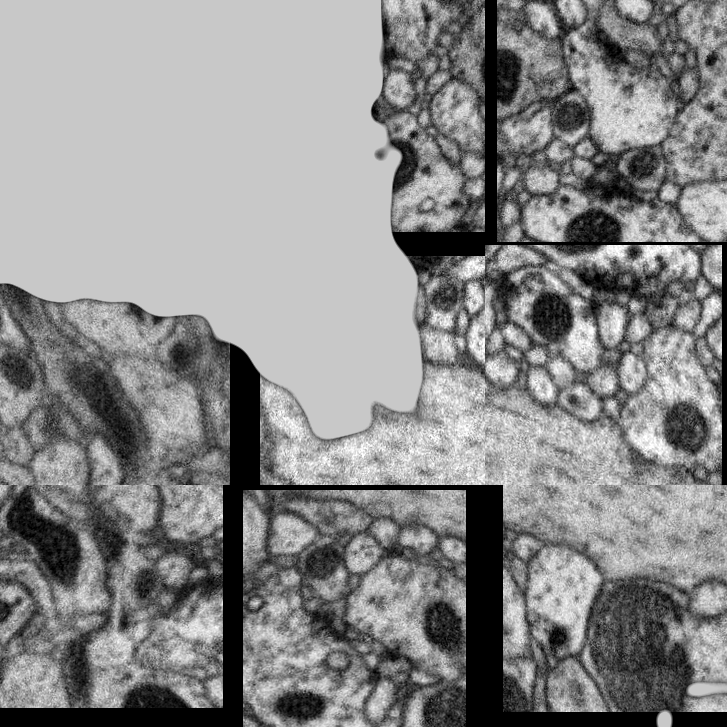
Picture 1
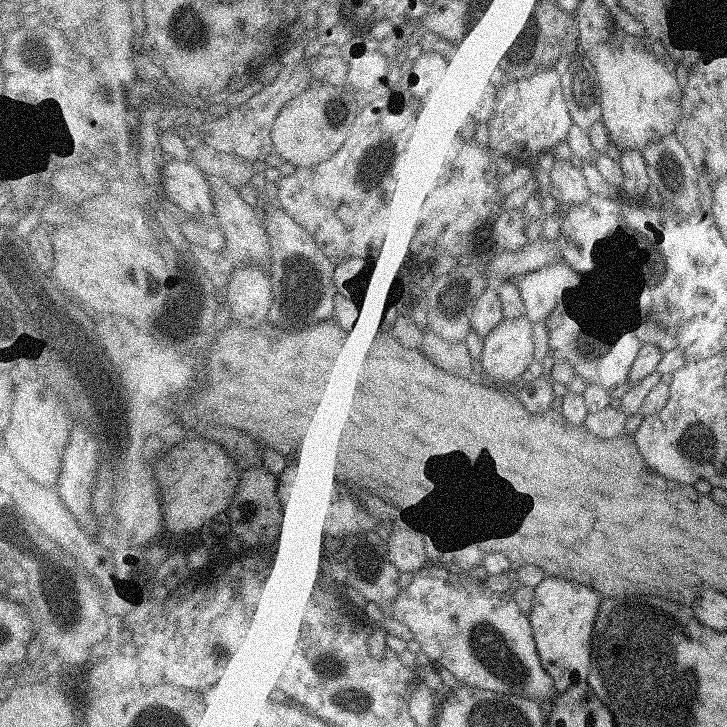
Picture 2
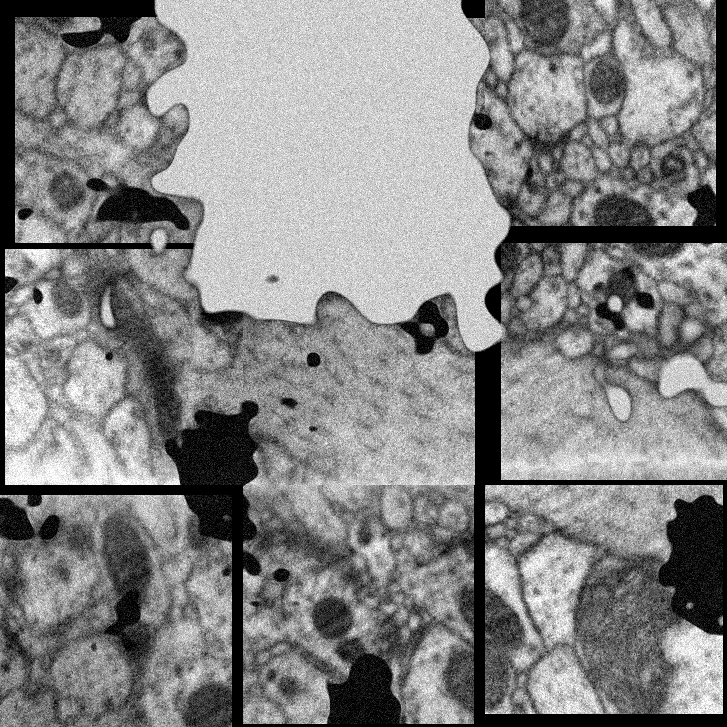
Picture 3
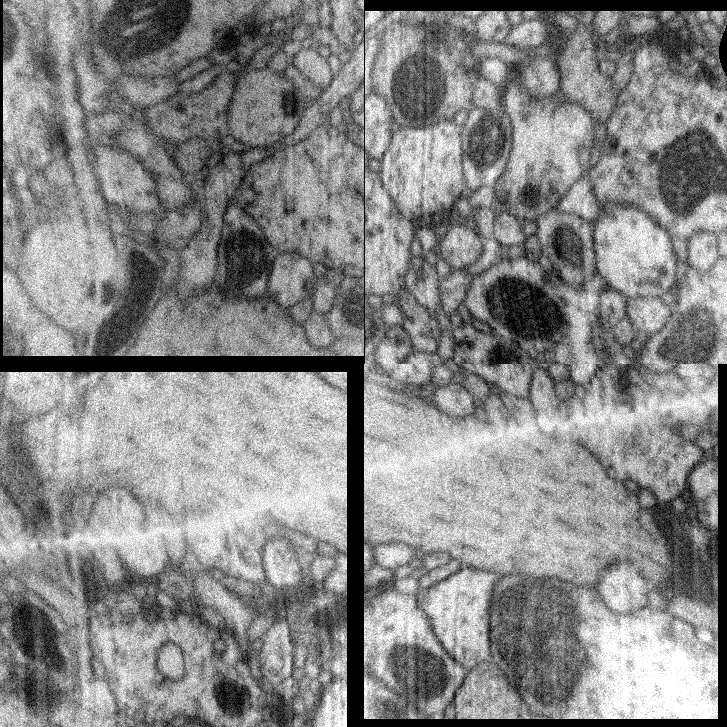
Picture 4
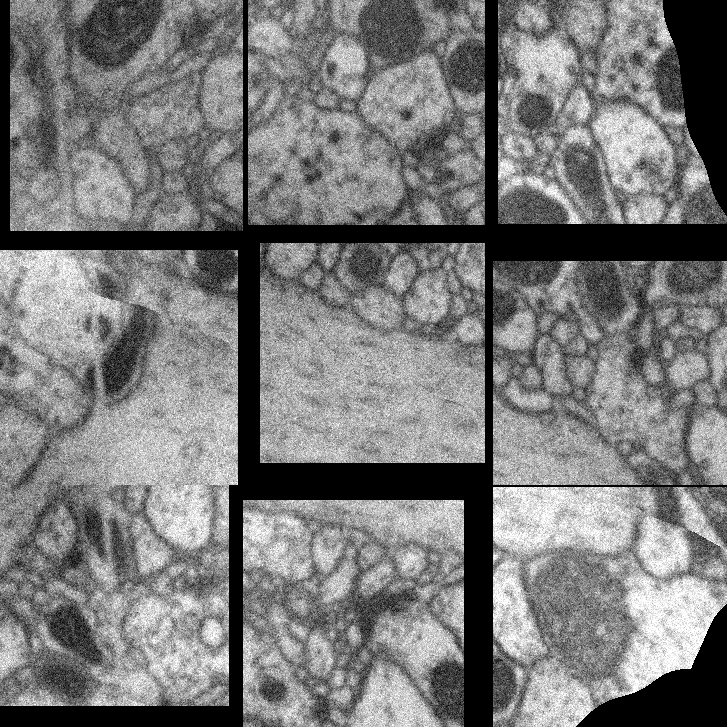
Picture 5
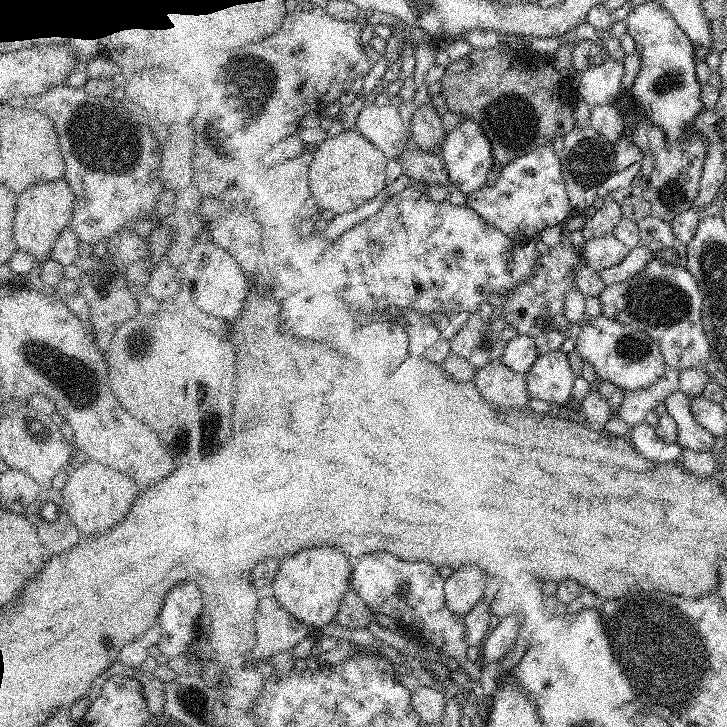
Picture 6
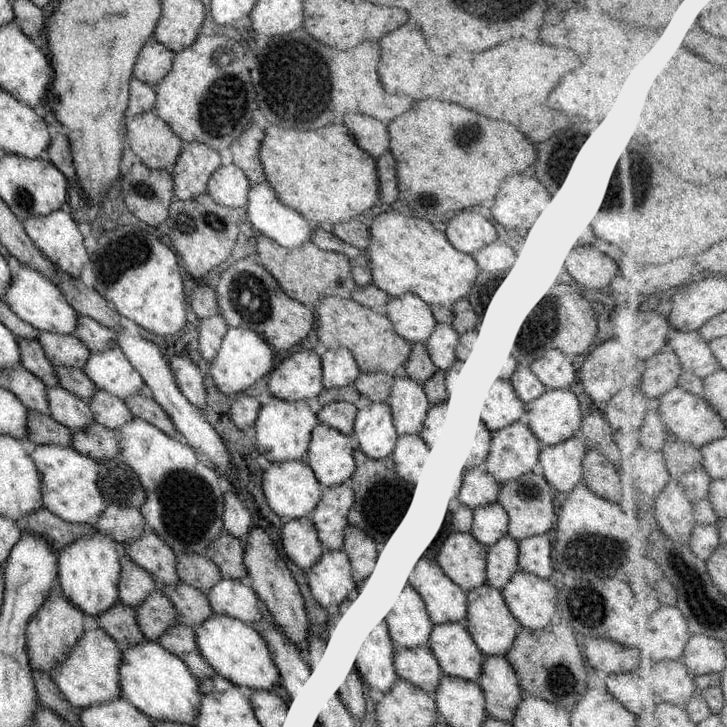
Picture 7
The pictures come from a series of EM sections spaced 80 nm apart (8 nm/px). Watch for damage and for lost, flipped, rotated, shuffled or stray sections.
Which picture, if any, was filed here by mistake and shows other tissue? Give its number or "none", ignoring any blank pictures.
7

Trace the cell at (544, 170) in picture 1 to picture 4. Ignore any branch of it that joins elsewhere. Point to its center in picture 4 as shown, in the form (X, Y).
(461, 246)

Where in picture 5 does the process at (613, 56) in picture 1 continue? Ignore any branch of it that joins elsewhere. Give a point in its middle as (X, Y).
(542, 71)

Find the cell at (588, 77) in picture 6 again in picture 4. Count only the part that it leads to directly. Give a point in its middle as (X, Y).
(532, 34)

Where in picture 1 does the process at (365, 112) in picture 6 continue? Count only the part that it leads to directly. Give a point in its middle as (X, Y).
(398, 90)

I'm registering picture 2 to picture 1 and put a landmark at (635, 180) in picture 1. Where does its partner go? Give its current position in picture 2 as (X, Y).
(661, 180)

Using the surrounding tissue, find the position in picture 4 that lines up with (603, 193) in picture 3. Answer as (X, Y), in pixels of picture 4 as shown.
(491, 273)

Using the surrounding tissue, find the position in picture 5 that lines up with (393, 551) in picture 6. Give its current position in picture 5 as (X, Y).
(259, 507)

